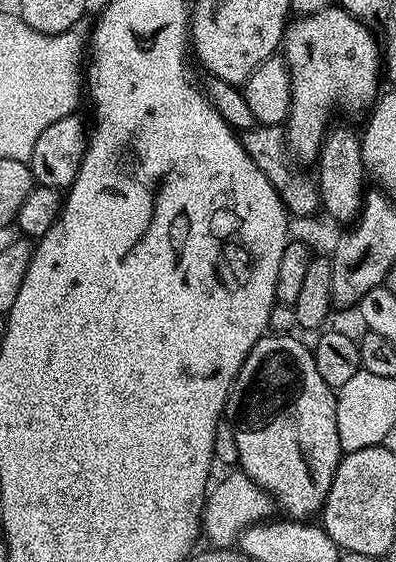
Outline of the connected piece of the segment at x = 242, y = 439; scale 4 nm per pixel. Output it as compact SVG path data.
M268 333L257 341L257 345L253 345L237 373L235 384L231 386L225 415L237 437L238 466L271 495L284 516L307 521L323 510L341 452L337 437L336 392L325 385L321 373L317 373L312 348L295 337L291 333Z

